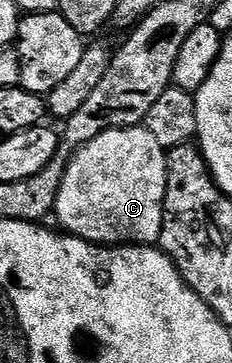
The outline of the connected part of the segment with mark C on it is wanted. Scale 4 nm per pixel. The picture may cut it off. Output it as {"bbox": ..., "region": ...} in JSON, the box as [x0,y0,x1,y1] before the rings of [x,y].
{"bbox":[55,126,169,246],"region":[[[143,126],[125,129],[111,129],[103,134],[99,134],[97,138],[87,142],[77,152],[73,154],[68,166],[65,167],[65,177],[57,191],[57,206],[55,209],[55,220],[62,224],[60,227],[64,229],[68,235],[78,236],[81,240],[89,240],[93,244],[103,244],[106,246],[153,246],[160,241],[161,227],[163,226],[163,214],[165,213],[165,187],[167,186],[167,174],[169,166],[167,163],[166,149],[159,146],[159,142],[155,142],[155,137]]]}

